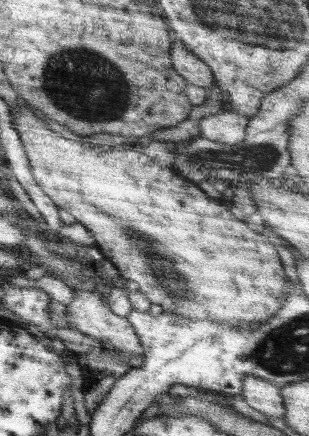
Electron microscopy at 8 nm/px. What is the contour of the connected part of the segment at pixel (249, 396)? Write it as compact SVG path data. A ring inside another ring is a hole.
M246 375L241 397L249 407L267 417L283 417L285 406L280 394L280 388L272 383L252 375Z

